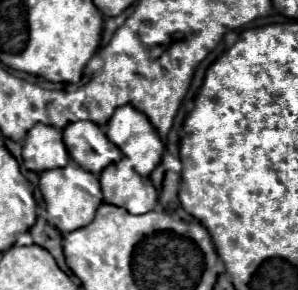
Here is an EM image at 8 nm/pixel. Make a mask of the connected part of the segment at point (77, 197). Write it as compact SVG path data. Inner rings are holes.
M74 160L66 168L54 168L42 172L40 174L40 192L42 192L44 200L46 200L48 222L55 228L58 228L62 234L72 232L72 230L78 230L82 226L88 226L94 220L96 208L103 201L99 177L96 174L92 174L92 172L86 172L84 168L80 168Z

